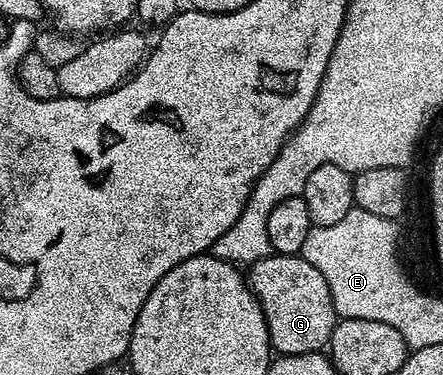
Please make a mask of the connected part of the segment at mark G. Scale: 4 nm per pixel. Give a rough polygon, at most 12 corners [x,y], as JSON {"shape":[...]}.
{"shape":[[271,254],[247,279],[274,353],[321,352],[339,317],[304,256]]}

